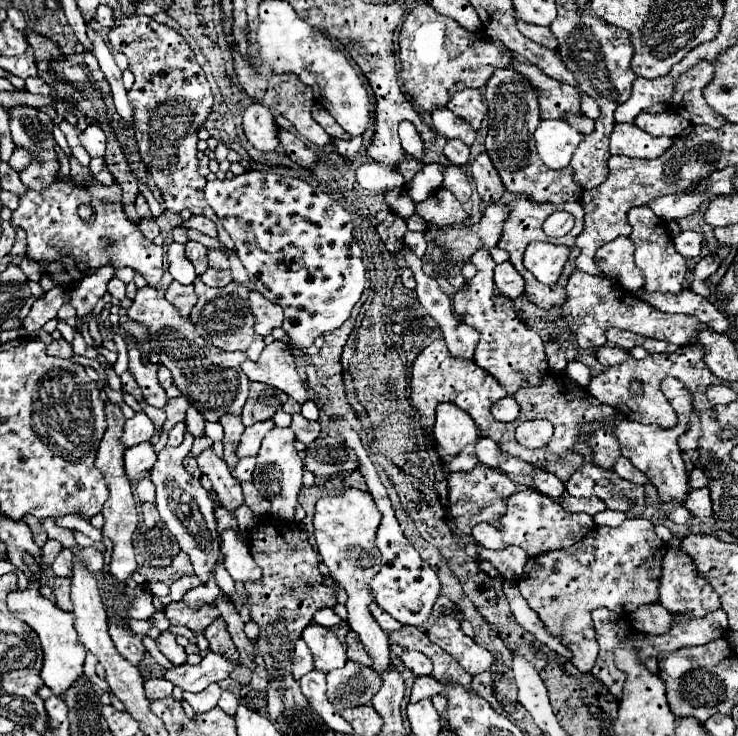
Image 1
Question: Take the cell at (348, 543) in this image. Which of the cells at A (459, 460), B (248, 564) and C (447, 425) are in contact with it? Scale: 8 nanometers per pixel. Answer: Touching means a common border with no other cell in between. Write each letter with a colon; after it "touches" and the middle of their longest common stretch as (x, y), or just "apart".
A: apart
B: apart
C: apart

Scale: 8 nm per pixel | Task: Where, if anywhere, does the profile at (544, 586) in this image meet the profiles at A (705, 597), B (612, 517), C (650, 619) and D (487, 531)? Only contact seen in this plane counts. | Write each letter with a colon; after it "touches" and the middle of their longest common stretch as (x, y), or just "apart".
A: touches (661, 573)
B: touches (611, 526)
C: touches (640, 605)
D: touches (564, 547)

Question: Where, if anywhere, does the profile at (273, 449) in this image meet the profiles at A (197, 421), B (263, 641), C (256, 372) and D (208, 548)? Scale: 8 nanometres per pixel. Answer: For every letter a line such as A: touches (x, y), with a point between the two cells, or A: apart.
A: apart
B: touches (282, 520)
C: apart
D: apart

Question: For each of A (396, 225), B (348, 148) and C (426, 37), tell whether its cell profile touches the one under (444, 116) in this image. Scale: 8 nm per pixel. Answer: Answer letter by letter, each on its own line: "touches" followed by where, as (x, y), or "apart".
A: apart
B: apart
C: touches (434, 109)

